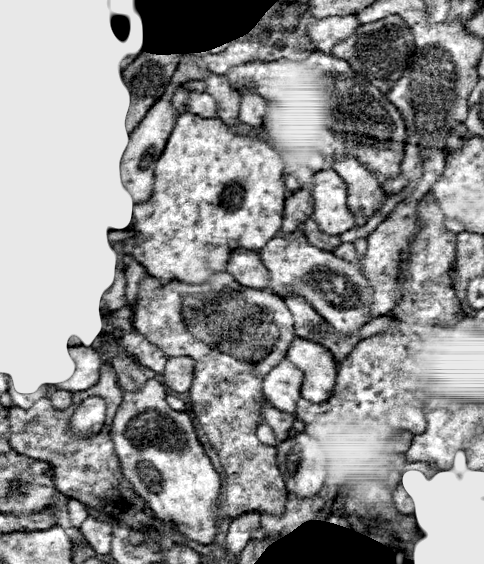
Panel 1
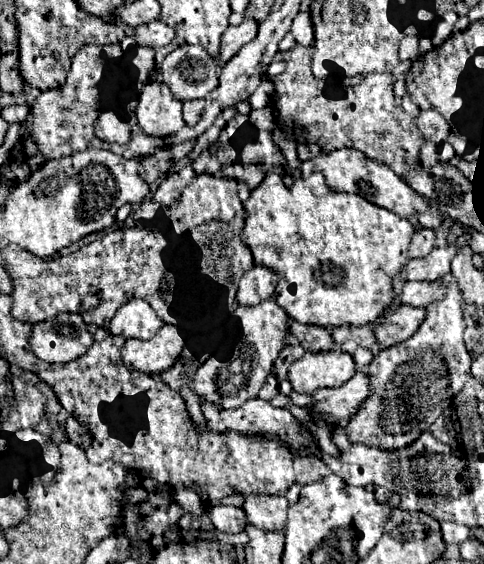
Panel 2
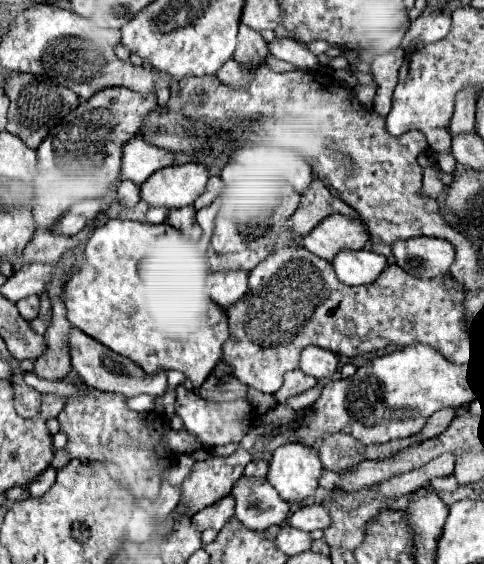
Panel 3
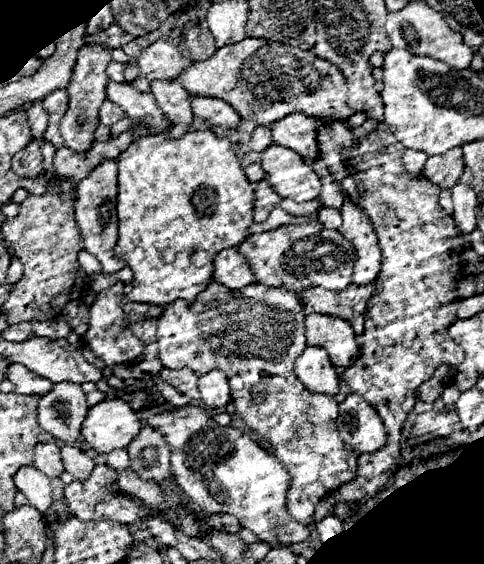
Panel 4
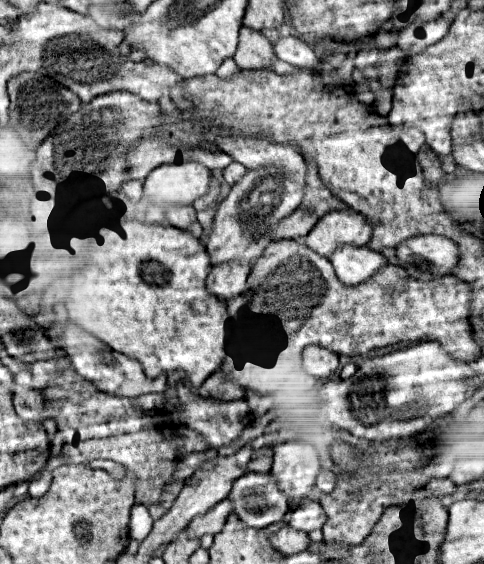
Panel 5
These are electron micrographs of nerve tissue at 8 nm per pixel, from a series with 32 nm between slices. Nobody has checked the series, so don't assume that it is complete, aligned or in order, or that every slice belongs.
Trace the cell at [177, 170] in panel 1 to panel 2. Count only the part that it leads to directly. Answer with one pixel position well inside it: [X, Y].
[334, 254]

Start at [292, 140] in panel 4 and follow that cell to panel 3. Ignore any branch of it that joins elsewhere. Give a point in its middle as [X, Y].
[140, 161]

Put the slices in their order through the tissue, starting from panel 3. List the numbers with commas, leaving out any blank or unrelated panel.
3, 4, 5, 2, 1

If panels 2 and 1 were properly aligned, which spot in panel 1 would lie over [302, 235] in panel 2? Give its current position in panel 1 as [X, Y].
[194, 223]

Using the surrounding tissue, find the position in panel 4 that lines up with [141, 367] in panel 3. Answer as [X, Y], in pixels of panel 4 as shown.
[117, 241]

